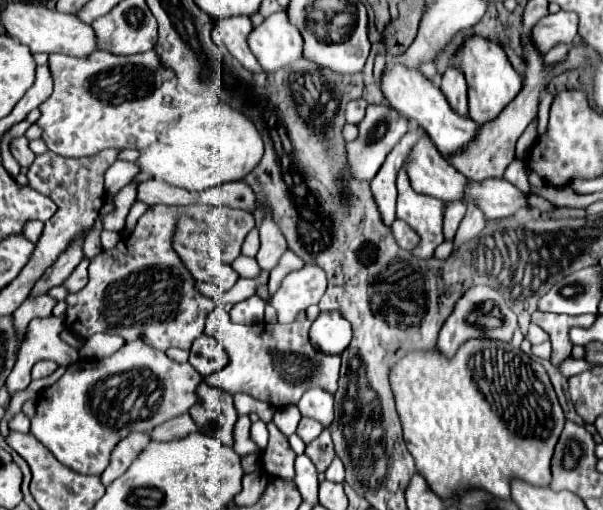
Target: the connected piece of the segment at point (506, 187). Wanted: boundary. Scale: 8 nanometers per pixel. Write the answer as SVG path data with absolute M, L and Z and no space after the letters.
M469 180L463 192L463 204L473 202L487 218L513 216L527 198L507 180Z

